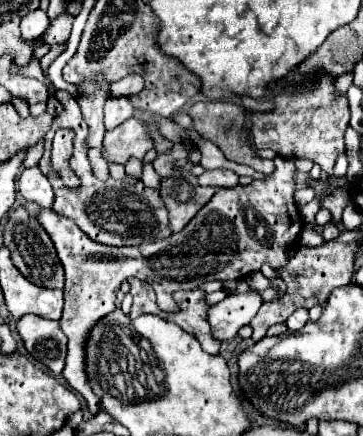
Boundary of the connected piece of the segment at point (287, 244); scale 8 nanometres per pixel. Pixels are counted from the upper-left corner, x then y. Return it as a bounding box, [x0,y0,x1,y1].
[39,157,303,411]

